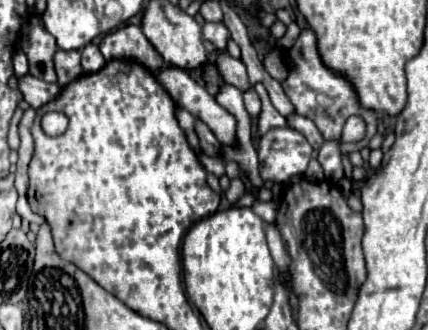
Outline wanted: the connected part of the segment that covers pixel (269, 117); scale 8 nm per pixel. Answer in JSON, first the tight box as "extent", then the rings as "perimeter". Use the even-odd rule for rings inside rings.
{"extent":[254,83,287,138],"perimeter":[[[257,83],[254,88],[259,95],[262,105],[256,131],[256,136],[261,138],[262,135],[267,133],[271,128],[287,126],[287,120],[286,117],[280,115],[273,107],[262,83]]]}

